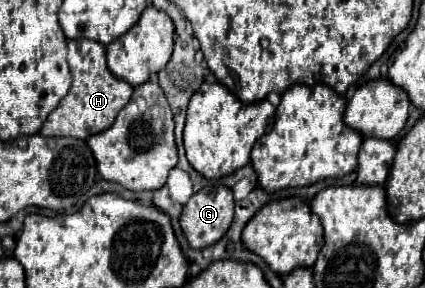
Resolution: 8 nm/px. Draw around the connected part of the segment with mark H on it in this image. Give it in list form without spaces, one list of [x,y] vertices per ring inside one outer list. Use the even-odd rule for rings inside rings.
[[[90,39],[68,41],[68,65],[72,71],[70,93],[50,113],[40,133],[44,137],[86,139],[90,135],[106,131],[114,123],[120,109],[130,101],[134,89],[126,81],[110,73],[110,69],[106,67],[106,47],[98,41],[90,41]]]

